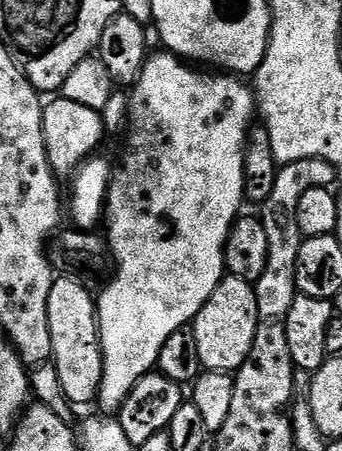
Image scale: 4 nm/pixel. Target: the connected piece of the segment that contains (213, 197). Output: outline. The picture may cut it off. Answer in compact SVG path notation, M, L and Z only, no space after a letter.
M162 51L163 53L155 53L152 52L150 56L147 58L147 62L143 64L143 74L139 76L138 81L135 82L133 88L130 90L129 93L129 127L131 125L131 130L127 133L127 146L123 149L123 166L116 168L113 173L113 178L110 185L110 192L108 194L108 202L106 204L105 210L105 226L107 225L107 231L105 231L105 238L106 242L110 246L110 256L113 258L113 265L115 271L115 278L112 279L111 282L108 283L107 286L104 287L100 293L97 293L97 312L99 315L99 344L103 346L103 378L101 379L101 387L99 388L99 395L97 398L98 404L103 404L102 412L107 415L115 415L118 414L119 410L123 408L123 405L126 403L127 397L130 397L131 392L135 387L137 387L137 383L141 378L145 376L146 373L152 372L159 364L159 356L161 355L161 351L165 347L165 343L174 333L179 332L180 329L190 326L192 322L194 322L195 317L201 311L201 307L205 307L205 303L209 299L209 295L213 295L213 291L216 289L217 286L223 282L223 278L225 276L225 258L227 256L227 240L231 235L231 229L235 226L235 222L237 218L240 216L241 210L239 208L242 207L243 201L245 202L245 190L247 187L247 175L245 173L245 161L247 159L247 146L249 144L249 134L253 128L253 122L251 120L254 117L257 117L257 97L256 94L253 92L252 86L250 84L247 85L245 82L246 80L240 79L238 76L235 75L228 75L226 72L223 71L204 71L202 68L199 67L192 67L184 58L176 57L174 53L170 51Z

